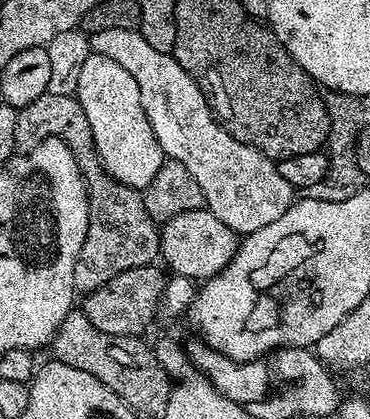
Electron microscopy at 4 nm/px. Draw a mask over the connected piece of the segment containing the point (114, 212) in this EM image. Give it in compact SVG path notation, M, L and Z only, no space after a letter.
M45 93L40 99L28 103L28 107L18 110L16 115L16 143L18 153L32 151L40 139L55 137L64 142L72 151L76 163L86 181L86 194L90 200L88 235L80 255L76 259L74 287L79 294L85 295L104 287L106 283L122 271L132 267L144 267L159 260L159 226L150 218L144 207L142 193L137 189L113 181L98 158L96 143L92 137L92 127L88 125L88 115L80 107L77 96L52 95Z

